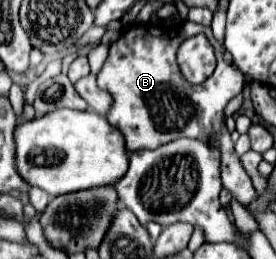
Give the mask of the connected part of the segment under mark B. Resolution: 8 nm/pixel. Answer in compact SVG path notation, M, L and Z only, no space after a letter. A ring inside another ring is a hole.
M185 22L177 28L167 28L159 24L133 24L125 34L111 44L109 56L97 74L99 88L107 90L115 102L107 116L109 124L115 126L123 138L129 152L141 148L157 148L177 138L199 138L199 140L219 140L221 144L221 182L243 206L257 198L249 174L243 170L239 156L233 152L233 142L223 126L223 108L227 102L243 90L245 76L223 58L223 46L215 42L209 28L195 22ZM195 34L207 34L217 54L217 70L201 86L189 86L179 72L175 54L181 42Z

